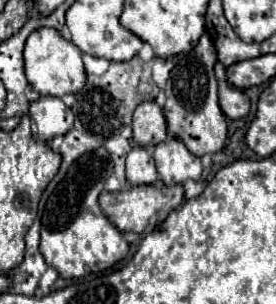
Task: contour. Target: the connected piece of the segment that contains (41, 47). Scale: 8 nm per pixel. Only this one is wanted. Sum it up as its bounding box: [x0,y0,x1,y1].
[23,27,85,97]

